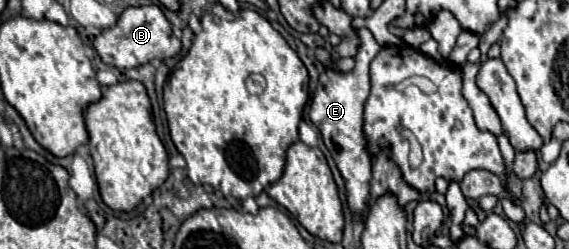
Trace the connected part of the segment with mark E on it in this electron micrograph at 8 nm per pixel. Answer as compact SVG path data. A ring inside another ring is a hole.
M367 27L359 29L361 45L359 53L355 55L355 67L349 73L339 73L327 69L319 75L319 85L311 101L309 119L323 135L327 149L331 151L347 187L347 201L353 213L361 213L369 201L369 187L371 187L371 153L363 133L363 107L369 97L369 63L379 53L379 43L373 39Z

